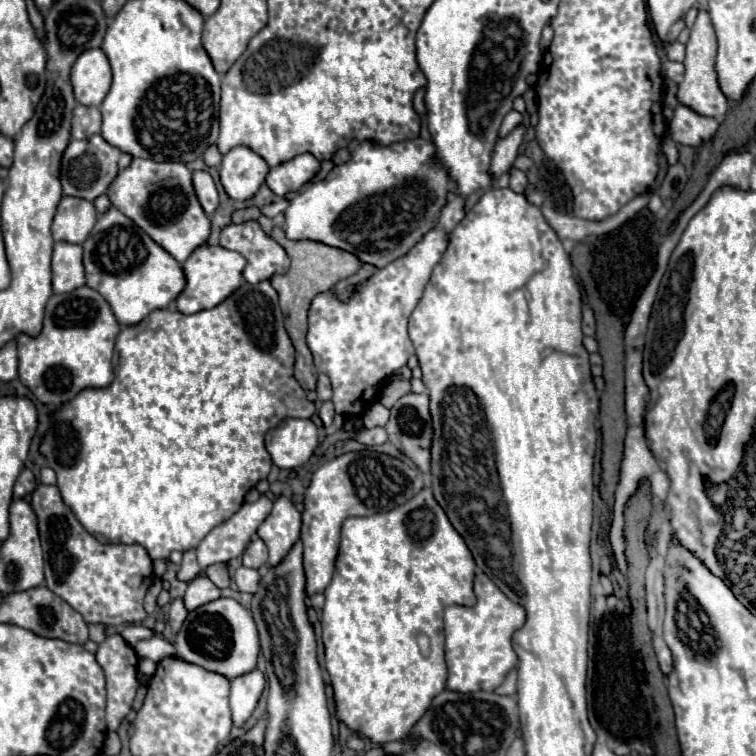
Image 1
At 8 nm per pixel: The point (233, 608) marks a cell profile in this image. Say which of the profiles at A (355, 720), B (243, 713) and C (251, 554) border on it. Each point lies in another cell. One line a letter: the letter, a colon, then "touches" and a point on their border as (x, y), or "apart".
A: apart
B: touches (242, 674)
C: apart

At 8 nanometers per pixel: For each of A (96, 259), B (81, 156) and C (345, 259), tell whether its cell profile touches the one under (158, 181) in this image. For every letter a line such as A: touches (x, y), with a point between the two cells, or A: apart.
A: touches (147, 234)
B: touches (112, 181)
C: apart

